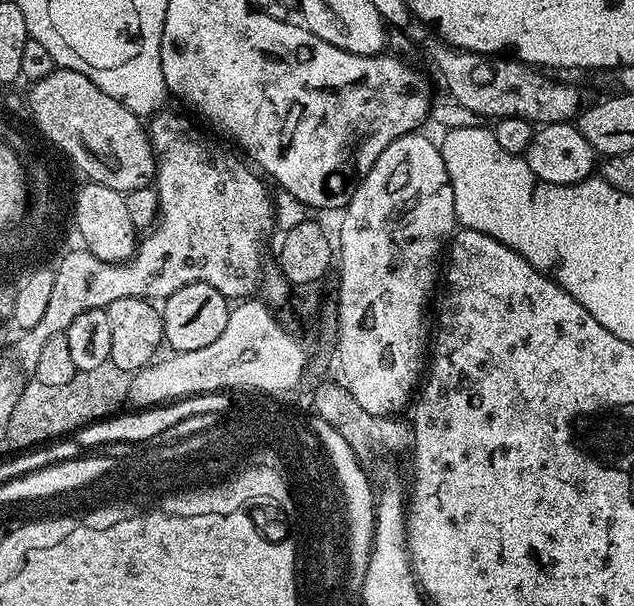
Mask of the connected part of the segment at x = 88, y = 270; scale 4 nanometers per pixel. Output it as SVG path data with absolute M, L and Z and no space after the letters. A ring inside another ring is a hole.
M160 111L149 120L151 148L157 157L153 181L153 187L159 193L157 223L144 235L148 235L144 240L142 237L138 241L135 255L121 264L107 264L86 250L65 253L59 265L53 268L55 277L49 307L45 309L41 322L33 326L39 340L49 342L49 338L64 335L77 314L85 314L85 310L107 309L109 302L117 302L117 298L166 298L186 284L208 284L228 298L247 298L258 289L265 264L263 232L270 230L271 219L275 216L268 181L258 171L250 172L237 157L226 156L221 149L202 144L187 129L181 117L167 111Z

